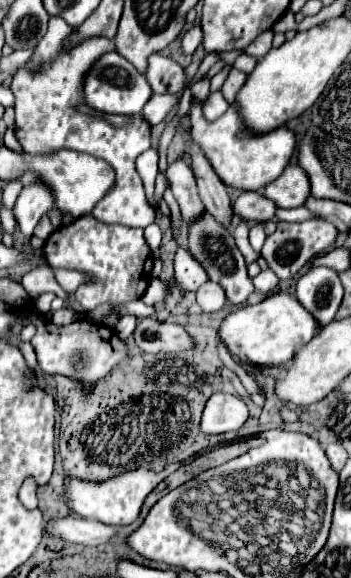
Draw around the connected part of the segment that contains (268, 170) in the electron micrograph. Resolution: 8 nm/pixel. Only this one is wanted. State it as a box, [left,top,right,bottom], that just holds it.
[190,104,296,190]

